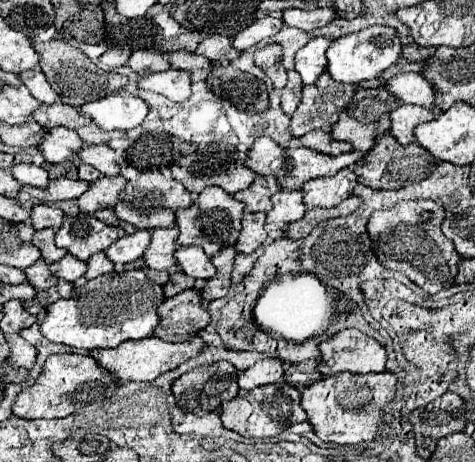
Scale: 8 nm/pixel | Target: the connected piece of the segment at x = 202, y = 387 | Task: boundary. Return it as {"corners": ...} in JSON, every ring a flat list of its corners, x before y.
{"corners":[[230,362,200,366,172,384,176,406,196,416,218,410,222,400,232,400,238,392,238,370]]}

